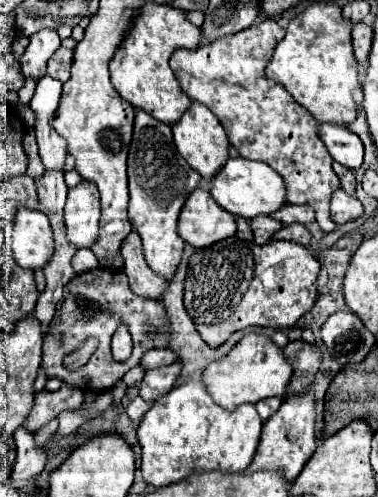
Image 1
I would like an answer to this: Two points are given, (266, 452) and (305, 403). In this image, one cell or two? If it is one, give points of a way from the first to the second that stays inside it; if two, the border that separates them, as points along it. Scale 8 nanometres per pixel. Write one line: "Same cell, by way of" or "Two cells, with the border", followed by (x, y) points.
Same cell, by way of (264, 447), (295, 422)

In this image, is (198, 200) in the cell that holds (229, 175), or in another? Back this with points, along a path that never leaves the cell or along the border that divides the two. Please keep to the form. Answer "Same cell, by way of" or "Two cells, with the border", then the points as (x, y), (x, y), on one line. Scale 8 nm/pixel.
Two cells, with the border (208, 187), (213, 199), (225, 211), (229, 211), (236, 218)

